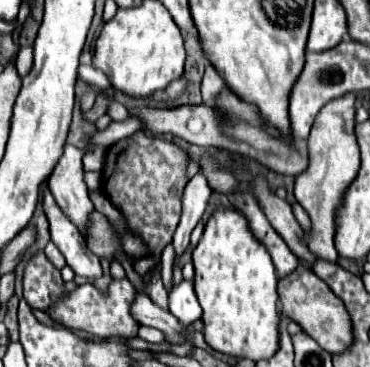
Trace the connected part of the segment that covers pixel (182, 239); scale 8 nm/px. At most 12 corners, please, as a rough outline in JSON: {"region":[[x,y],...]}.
{"region":[[203,174],[183,192],[181,222],[173,246],[177,256],[189,246],[189,234],[201,220],[211,196]]}

